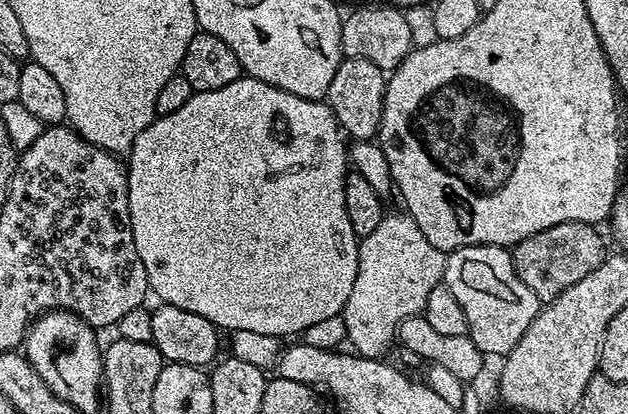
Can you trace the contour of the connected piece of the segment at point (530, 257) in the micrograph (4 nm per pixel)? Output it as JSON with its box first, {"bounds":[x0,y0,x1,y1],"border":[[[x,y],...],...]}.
{"bounds":[511,220,605,302],"border":[[[570,220],[549,226],[537,234],[529,234],[529,238],[514,245],[511,252],[511,261],[519,272],[521,282],[525,282],[525,286],[529,286],[529,290],[533,290],[541,302],[557,299],[561,293],[569,290],[569,286],[573,286],[573,282],[581,282],[585,274],[593,274],[593,270],[601,266],[605,251],[599,231],[594,224]]]}

